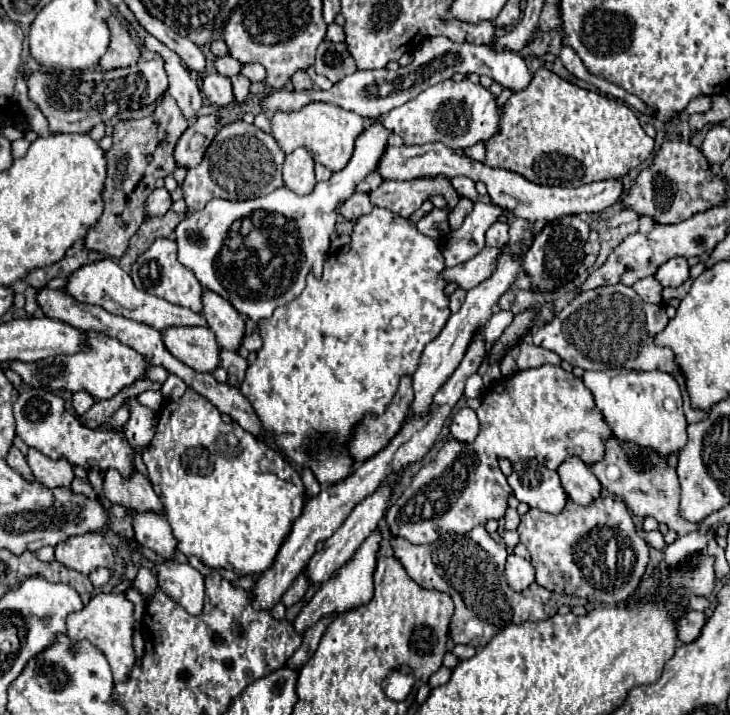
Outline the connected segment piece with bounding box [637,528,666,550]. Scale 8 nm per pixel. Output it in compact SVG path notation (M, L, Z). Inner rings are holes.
M637 529L640 537L642 537L651 547L662 550L665 547L663 535L660 531L646 532L643 529Z

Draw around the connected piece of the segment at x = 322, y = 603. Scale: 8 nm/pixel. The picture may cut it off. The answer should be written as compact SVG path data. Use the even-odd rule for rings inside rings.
M372 532L364 542L362 546L358 548L358 552L354 554L354 558L344 564L328 582L324 582L318 592L310 598L310 602L302 608L302 612L298 614L296 618L296 632L300 636L304 636L304 632L314 626L318 620L326 618L326 616L332 616L332 614L344 614L348 610L354 610L358 606L364 606L372 600L374 596L374 584L372 584L372 574L374 574L374 568L376 568L376 554L378 554L378 542L380 542L380 534L378 532Z

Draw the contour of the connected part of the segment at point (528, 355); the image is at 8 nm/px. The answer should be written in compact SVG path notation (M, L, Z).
M520 342L516 364L520 370L530 370L530 368L540 368L544 364L560 364L560 356L552 350L534 346L530 342Z

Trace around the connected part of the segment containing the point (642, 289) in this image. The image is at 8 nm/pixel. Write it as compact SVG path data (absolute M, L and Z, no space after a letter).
M648 276L648 278L638 280L632 288L636 290L636 294L642 300L646 300L650 304L660 304L662 302L662 286L660 286L660 282L654 276Z

